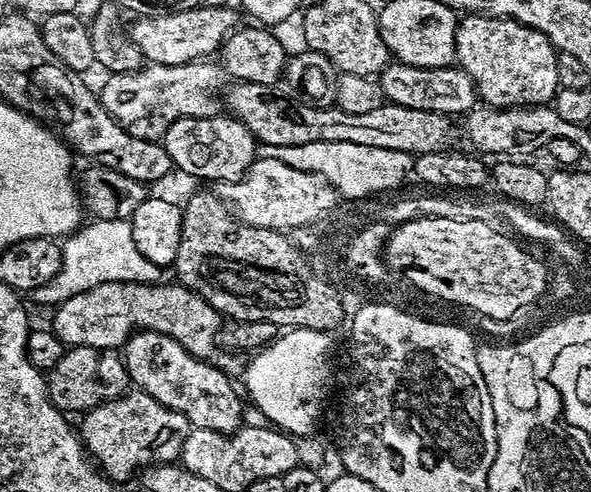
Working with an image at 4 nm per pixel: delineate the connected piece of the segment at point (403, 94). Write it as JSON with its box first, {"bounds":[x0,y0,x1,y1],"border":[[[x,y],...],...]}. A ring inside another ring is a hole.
{"bounds":[378,62,477,118],"border":[[[389,62],[381,70],[378,83],[385,101],[389,104],[406,106],[410,110],[426,110],[449,118],[460,118],[477,107],[476,87],[459,66],[451,68],[423,68],[399,62]],[[457,116],[457,117],[456,117]]]}

